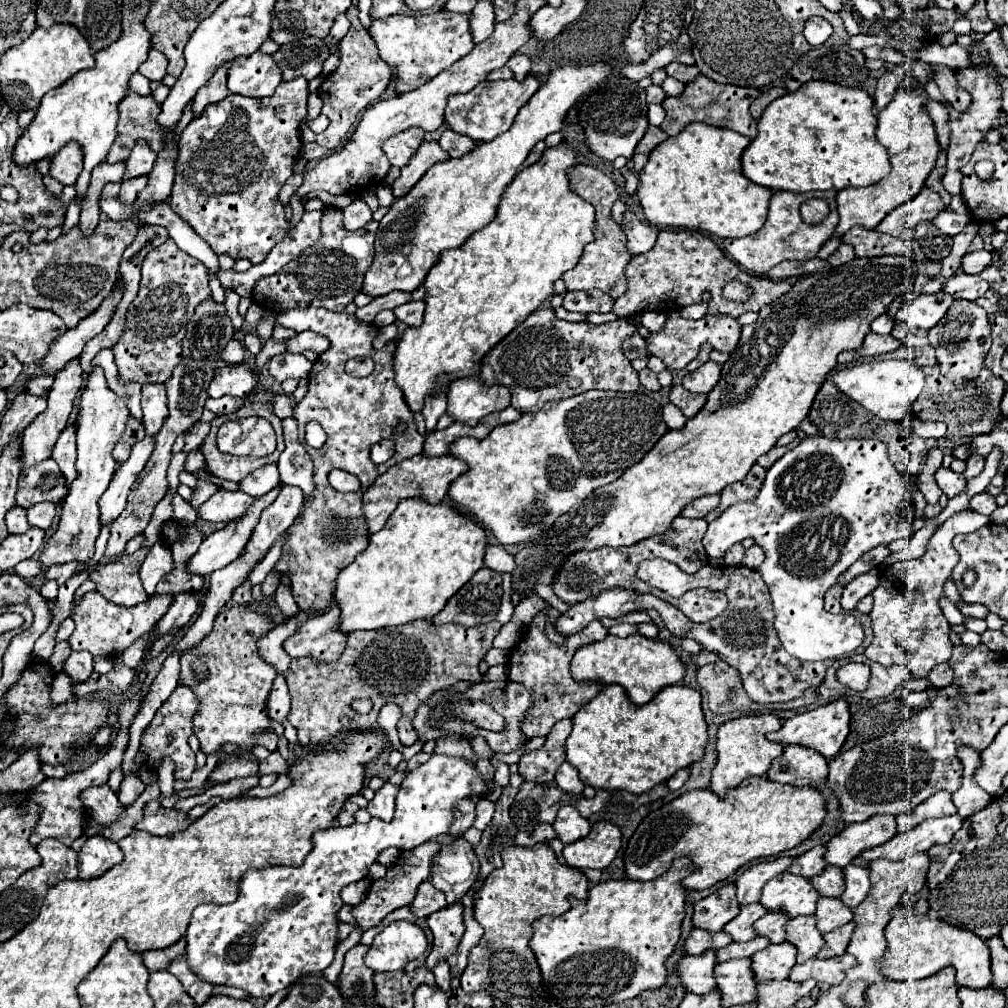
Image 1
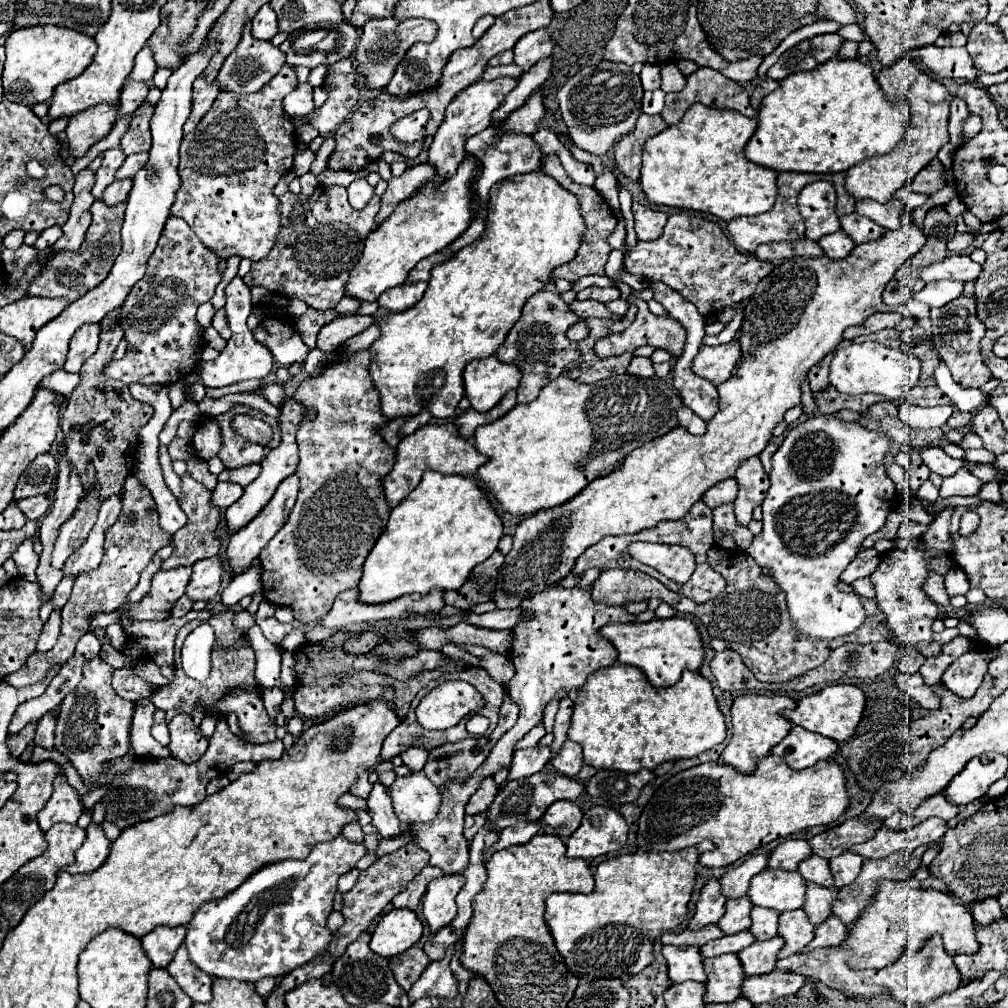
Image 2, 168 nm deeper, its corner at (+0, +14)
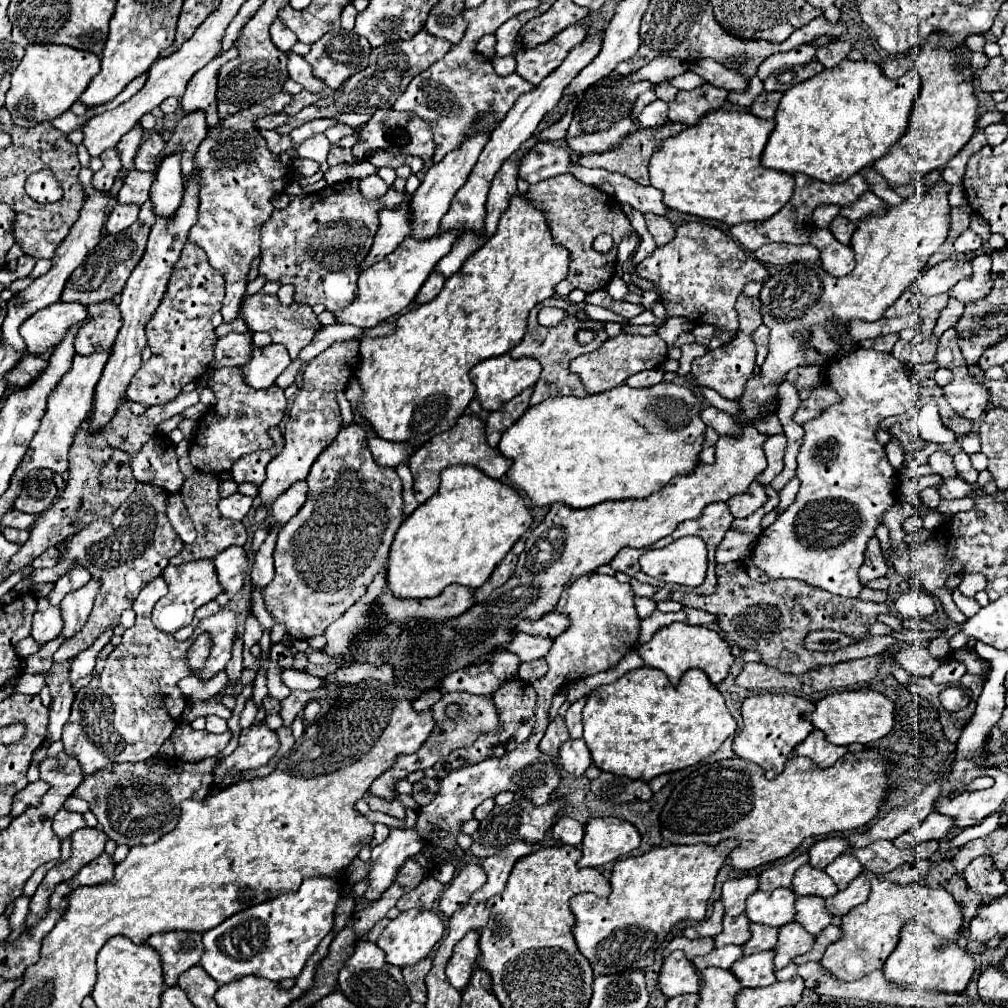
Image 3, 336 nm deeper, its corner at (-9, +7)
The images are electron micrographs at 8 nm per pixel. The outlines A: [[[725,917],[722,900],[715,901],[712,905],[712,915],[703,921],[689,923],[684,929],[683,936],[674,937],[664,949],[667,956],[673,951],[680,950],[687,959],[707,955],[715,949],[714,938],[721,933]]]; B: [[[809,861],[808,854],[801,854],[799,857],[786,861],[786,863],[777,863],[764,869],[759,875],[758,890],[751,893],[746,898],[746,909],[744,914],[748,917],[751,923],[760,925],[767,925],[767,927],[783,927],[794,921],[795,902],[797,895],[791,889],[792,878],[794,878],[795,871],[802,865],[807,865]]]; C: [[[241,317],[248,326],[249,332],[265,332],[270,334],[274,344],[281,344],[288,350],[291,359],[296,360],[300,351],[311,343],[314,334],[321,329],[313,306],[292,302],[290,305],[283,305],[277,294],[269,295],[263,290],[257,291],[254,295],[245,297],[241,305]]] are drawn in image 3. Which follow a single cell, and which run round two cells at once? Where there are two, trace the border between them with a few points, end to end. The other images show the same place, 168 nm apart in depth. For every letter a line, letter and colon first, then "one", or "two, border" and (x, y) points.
A: two, border (683, 936), (690, 938), (712, 937)
B: two, border (790, 888), (781, 886), (768, 891), (758, 890)
C: one

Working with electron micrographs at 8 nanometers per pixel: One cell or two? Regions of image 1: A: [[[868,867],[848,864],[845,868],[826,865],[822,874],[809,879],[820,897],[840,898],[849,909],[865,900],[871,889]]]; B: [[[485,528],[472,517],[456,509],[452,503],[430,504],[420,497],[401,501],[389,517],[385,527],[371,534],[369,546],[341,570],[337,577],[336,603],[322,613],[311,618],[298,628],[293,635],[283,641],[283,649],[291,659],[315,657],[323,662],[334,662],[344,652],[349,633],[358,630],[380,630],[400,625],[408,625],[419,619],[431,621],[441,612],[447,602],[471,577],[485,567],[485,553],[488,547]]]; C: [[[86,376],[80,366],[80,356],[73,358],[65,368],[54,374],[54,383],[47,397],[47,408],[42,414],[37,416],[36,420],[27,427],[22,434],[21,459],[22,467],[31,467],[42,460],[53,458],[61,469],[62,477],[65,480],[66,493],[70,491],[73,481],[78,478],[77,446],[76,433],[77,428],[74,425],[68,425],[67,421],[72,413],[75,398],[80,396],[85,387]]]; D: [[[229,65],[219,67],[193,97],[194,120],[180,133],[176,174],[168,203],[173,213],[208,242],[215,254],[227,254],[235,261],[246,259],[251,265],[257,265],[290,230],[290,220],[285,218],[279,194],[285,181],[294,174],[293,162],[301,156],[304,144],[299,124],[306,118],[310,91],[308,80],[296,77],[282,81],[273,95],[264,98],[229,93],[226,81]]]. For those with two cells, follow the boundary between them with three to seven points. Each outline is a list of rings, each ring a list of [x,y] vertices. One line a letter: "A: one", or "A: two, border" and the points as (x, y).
A: two, border (842, 869), (844, 889), (840, 897)
B: two, border (334, 604), (339, 609), (339, 628), (347, 635)
C: two, border (67, 424), (51, 446), (51, 457)
D: two, border (230, 93), (219, 101), (210, 104), (199, 117), (193, 118)

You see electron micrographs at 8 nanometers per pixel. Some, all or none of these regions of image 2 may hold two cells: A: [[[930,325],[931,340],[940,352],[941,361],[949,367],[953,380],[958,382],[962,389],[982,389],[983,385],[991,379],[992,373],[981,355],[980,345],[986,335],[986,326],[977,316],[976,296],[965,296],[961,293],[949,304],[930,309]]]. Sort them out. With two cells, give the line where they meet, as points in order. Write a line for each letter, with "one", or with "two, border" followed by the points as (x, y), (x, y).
A: one

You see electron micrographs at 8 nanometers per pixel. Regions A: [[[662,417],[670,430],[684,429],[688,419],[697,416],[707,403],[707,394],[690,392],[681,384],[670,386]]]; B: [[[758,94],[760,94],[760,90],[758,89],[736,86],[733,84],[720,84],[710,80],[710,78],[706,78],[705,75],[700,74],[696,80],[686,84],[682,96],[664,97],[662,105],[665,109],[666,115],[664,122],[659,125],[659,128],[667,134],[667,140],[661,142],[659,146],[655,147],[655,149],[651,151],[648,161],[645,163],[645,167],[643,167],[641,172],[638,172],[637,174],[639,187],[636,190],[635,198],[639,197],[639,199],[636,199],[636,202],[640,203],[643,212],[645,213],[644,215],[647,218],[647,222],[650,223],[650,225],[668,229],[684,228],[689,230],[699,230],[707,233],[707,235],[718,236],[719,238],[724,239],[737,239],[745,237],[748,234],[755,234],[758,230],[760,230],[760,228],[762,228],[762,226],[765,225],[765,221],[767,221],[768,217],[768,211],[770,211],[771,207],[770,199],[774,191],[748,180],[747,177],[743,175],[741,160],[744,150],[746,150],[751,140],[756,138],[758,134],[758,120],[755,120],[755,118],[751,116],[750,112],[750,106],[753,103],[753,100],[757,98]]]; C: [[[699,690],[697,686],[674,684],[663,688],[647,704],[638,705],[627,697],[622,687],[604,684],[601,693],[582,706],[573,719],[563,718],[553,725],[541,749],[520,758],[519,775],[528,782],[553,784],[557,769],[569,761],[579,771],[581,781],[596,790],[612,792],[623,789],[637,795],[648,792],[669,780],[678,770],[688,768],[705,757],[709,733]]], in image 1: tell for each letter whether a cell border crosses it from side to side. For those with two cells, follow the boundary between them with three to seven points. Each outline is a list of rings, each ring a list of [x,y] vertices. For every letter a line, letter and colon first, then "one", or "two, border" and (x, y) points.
A: two, border (667, 402), (671, 402), (688, 418)
B: two, border (668, 137), (675, 135), (691, 121), (703, 121), (710, 125), (733, 129), (750, 140)
C: two, border (572, 719), (571, 731), (565, 741), (566, 760)

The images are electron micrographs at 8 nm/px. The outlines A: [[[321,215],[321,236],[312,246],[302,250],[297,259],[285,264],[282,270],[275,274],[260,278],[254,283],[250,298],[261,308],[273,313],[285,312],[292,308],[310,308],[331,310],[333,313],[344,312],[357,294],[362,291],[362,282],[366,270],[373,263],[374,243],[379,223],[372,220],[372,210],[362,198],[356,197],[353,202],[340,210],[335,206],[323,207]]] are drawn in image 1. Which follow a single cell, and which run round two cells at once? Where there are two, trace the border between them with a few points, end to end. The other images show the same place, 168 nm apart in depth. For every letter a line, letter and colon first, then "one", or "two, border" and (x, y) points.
A: two, border (342, 210), (342, 224), (350, 230), (358, 230), (371, 219)

